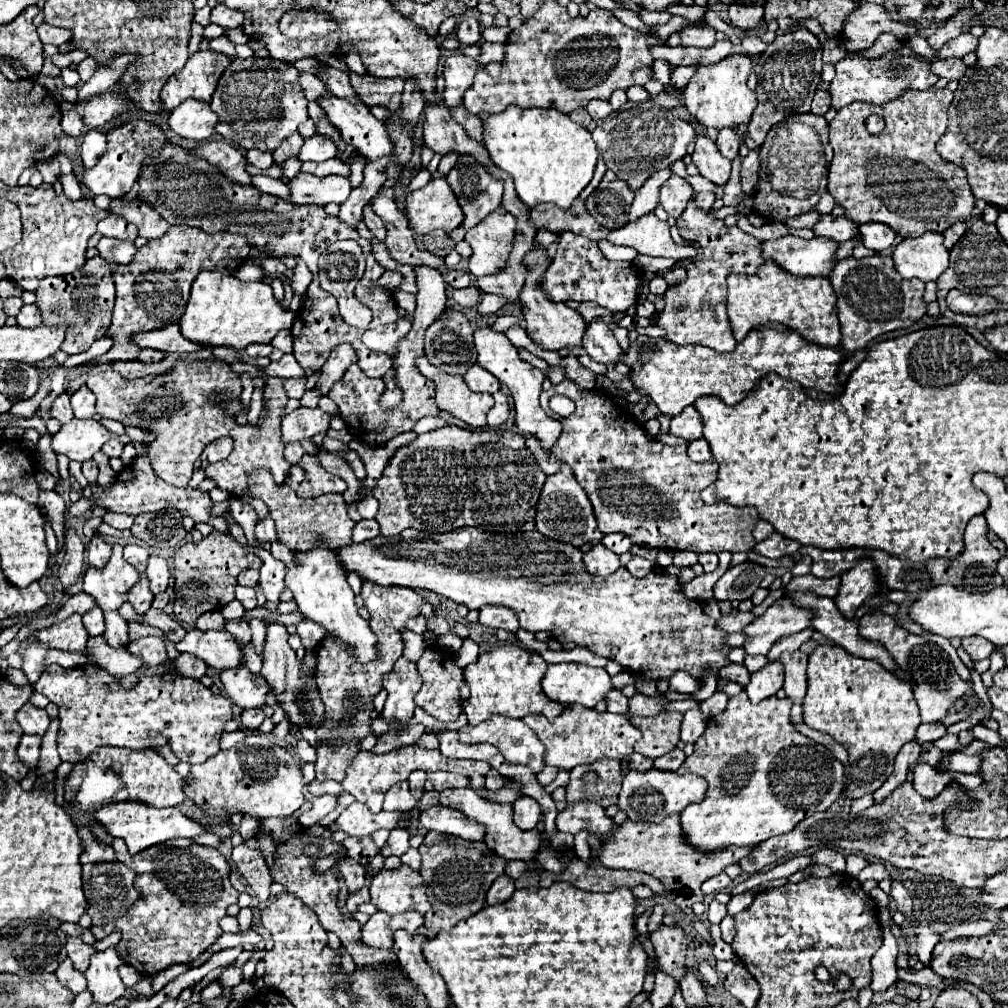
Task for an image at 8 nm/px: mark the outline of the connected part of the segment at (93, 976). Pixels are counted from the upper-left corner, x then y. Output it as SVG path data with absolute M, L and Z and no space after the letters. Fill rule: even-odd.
M116 947L96 951L90 957L90 967L84 975L88 979L88 991L94 995L96 1003L112 1003L126 995L126 987L118 975L120 963Z

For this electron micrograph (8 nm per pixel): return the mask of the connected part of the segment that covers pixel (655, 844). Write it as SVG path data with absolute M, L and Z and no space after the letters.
M680 815L666 817L662 823L634 823L634 821L624 821L620 827L616 827L612 833L602 835L604 847L600 849L598 857L600 861L610 867L610 869L636 869L650 873L658 877L664 887L666 887L666 897L674 901L674 905L684 911L686 915L694 917L692 905L696 901L704 899L704 893L700 885L722 873L728 865L736 865L742 857L746 857L752 847L730 847L728 849L718 849L716 853L702 853L694 845L688 845L688 839L684 837L682 825L680 825Z

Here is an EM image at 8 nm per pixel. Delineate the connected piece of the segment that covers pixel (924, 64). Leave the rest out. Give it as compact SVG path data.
M900 41L900 47L894 51L888 51L876 59L866 57L864 53L846 53L844 59L836 63L836 77L830 83L830 95L832 95L832 107L840 109L854 101L884 105L896 97L900 97L904 91L926 91L934 87L938 81L938 75L932 73L932 61L920 57L910 49L906 41Z

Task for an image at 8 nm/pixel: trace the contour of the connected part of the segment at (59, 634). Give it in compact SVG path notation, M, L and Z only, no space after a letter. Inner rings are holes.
M74 613L68 619L52 625L48 629L36 631L36 639L44 645L54 647L54 649L82 651L86 647L86 641L88 641L88 631L82 623L82 617Z

